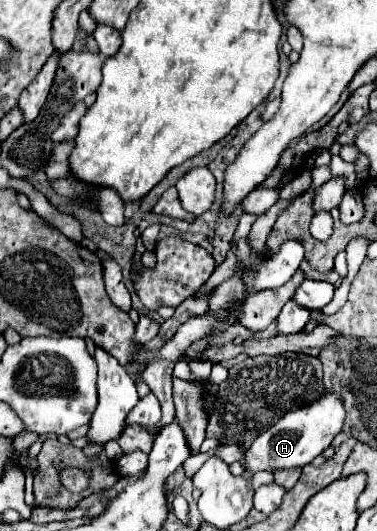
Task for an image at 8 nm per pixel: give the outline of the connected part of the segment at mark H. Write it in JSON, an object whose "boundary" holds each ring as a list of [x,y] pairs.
{"boundary":[[[328,393],[320,401],[314,401],[308,407],[286,413],[276,425],[266,429],[256,437],[256,441],[246,449],[244,469],[248,477],[254,477],[258,471],[280,471],[280,469],[296,469],[314,461],[326,447],[330,447],[336,433],[344,423],[344,407],[338,395]]]}

